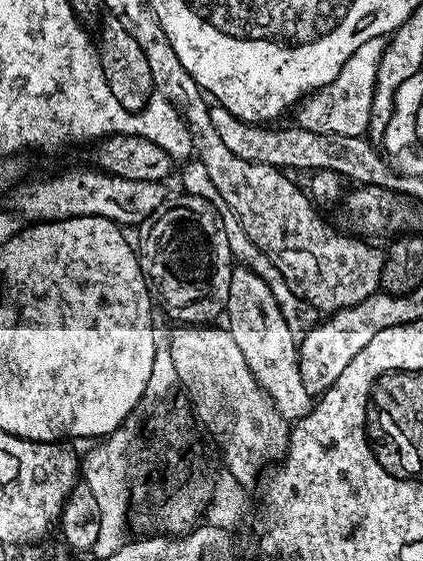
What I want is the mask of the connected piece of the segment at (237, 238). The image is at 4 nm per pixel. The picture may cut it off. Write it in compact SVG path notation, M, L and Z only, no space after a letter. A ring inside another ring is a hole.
M190 159L182 169L182 175L180 177L182 185L185 190L183 192L187 196L202 197L204 198L220 215L221 222L224 226L224 233L227 236L228 247L231 256L245 268L250 268L253 273L260 275L262 279L268 284L268 287L272 290L272 295L276 297L277 305L280 307L281 314L284 315L284 321L286 322L288 329L295 337L305 336L305 333L310 329L313 329L315 325L319 324L320 311L314 307L303 297L296 296L291 291L290 286L287 284L280 271L277 271L275 265L270 259L250 239L248 239L247 232L244 231L240 225L240 221L236 217L236 213L228 206L220 196L220 191L216 190L216 187L212 184L212 179L208 176L208 171L205 170L204 163L200 163L197 159Z

